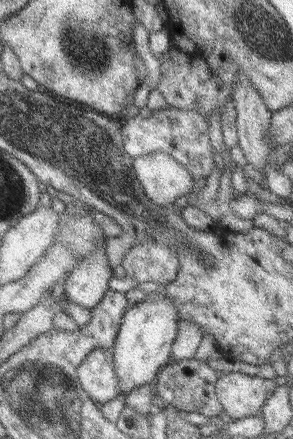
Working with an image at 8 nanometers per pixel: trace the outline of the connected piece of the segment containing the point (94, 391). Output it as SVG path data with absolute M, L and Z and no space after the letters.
M94 349L84 356L82 363L76 367L76 381L81 390L96 403L103 404L120 395L112 369L111 350Z

